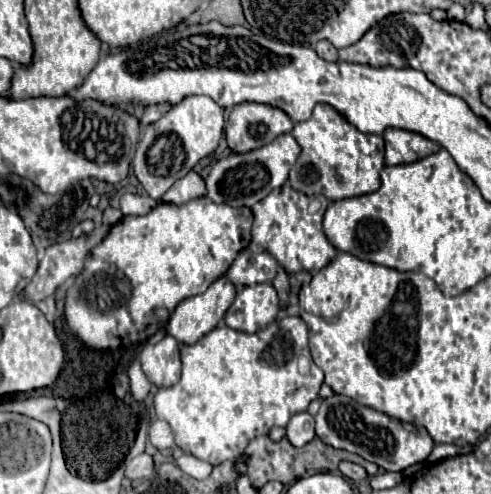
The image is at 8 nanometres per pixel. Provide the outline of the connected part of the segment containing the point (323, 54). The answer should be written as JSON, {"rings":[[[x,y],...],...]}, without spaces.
{"rings":[[[320,40],[316,44],[316,54],[328,62],[336,62],[338,60],[338,50],[328,42],[328,40]]]}

